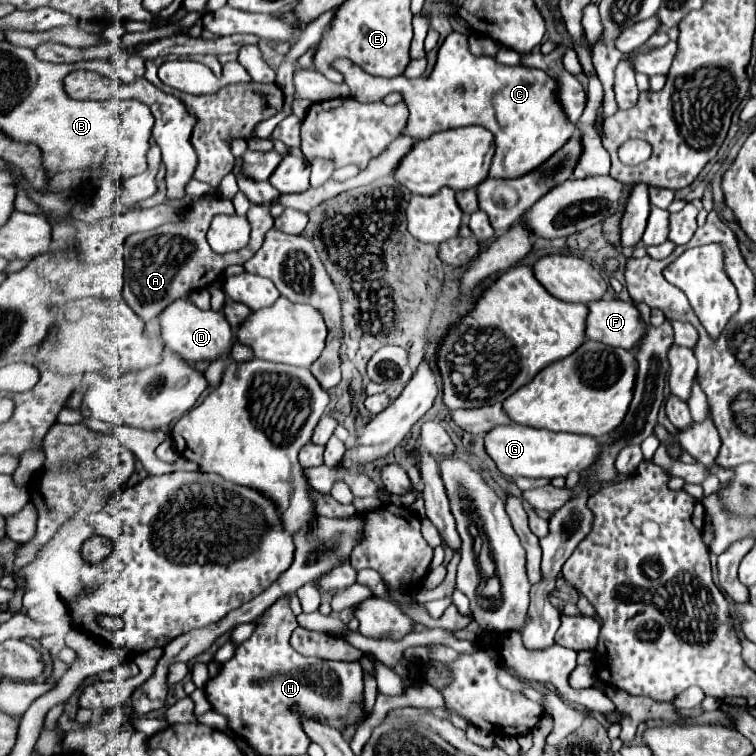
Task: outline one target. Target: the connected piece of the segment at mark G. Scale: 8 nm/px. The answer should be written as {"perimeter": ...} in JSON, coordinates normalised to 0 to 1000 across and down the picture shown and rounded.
{"perimeter":[[[681,558],[673,563],[657,563],[649,571],[644,571],[642,593],[668,630],[676,632],[697,630],[697,632],[726,632],[726,635],[737,630],[747,632],[753,624],[776,622],[792,608],[795,601],[795,585],[782,577],[710,569]]]}

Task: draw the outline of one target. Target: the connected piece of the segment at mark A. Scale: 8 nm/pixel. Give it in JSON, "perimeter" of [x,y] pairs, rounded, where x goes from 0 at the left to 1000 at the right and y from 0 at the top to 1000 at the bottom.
{"perimeter":[[[290,257],[271,259],[258,275],[247,278],[247,291],[242,296],[216,296],[216,302],[205,302],[200,307],[187,307],[171,312],[165,320],[165,378],[163,394],[189,423],[205,421],[213,405],[226,397],[245,392],[263,381],[276,381],[284,376],[300,352],[324,349],[348,323],[353,304],[361,299],[361,288],[356,286],[356,272],[332,272],[327,280],[327,291],[332,294],[332,317],[324,328],[303,336],[284,336],[274,323],[274,304],[279,288],[284,283],[308,283],[308,270],[292,265]]]}

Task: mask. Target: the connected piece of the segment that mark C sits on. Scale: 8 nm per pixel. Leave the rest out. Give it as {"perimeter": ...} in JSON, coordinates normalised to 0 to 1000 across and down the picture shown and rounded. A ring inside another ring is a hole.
{"perimeter":[[[597,42],[581,63],[578,85],[567,103],[496,103],[478,90],[451,79],[454,108],[440,111],[417,90],[393,90],[390,130],[401,127],[411,135],[425,135],[448,127],[464,127],[470,132],[501,135],[515,122],[530,122],[541,140],[541,161],[533,177],[549,185],[565,183],[573,175],[631,164],[647,169],[655,177],[657,201],[647,225],[649,235],[687,235],[724,214],[761,175],[758,164],[750,164],[745,146],[734,138],[734,108],[713,90],[700,87],[668,87],[652,74],[626,74],[618,63],[618,45]]]}

